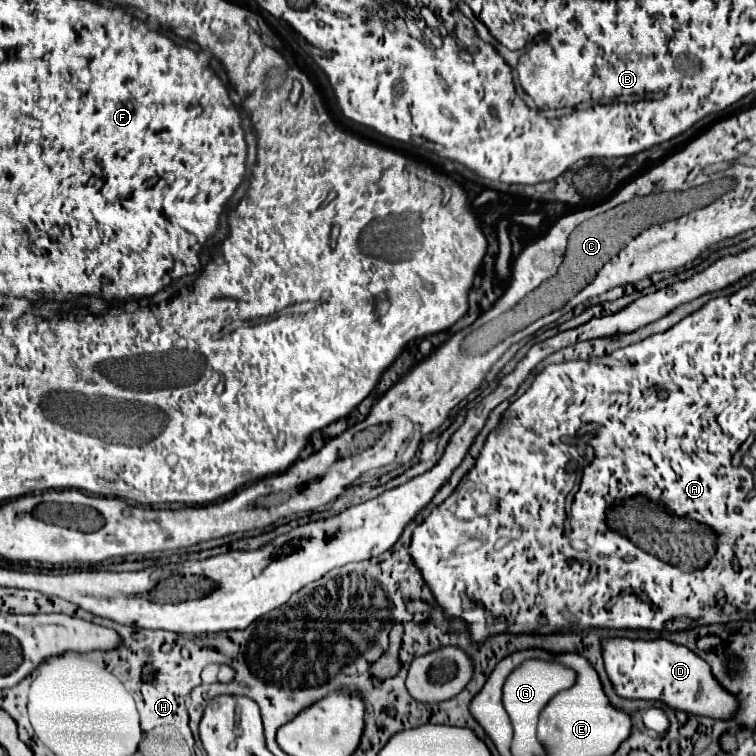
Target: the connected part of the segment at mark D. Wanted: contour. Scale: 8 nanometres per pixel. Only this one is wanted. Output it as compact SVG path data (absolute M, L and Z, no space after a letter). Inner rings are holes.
M607 639L603 645L603 659L613 689L623 699L661 701L675 711L703 715L719 721L729 721L739 711L739 699L721 687L713 677L709 665L683 645L665 639L631 641Z

